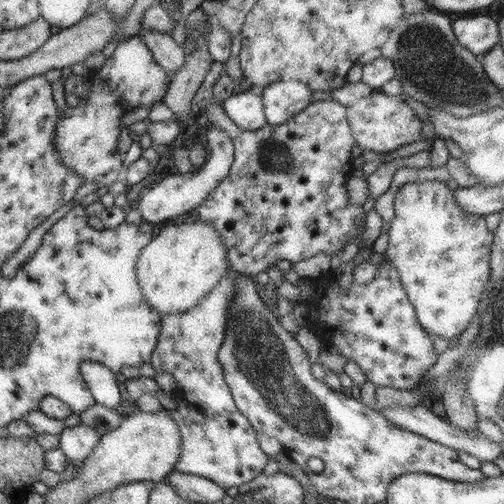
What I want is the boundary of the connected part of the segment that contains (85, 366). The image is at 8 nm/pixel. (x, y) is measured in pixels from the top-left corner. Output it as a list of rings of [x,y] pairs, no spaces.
[[[89,360],[82,362],[80,368],[85,383],[98,404],[116,409],[123,402],[119,381],[113,370],[100,362],[90,362]]]

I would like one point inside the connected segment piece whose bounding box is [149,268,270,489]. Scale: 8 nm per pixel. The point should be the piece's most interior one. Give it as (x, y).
(218, 442)

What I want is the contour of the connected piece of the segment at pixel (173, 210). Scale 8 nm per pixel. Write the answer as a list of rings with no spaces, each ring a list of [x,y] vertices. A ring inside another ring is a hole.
[[[212,126],[208,130],[208,145],[211,148],[206,162],[195,170],[194,173],[182,174],[180,172],[170,174],[157,184],[148,189],[133,205],[142,218],[148,223],[176,221],[190,216],[210,195],[211,192],[228,176],[235,159],[235,146],[232,138],[218,126]]]

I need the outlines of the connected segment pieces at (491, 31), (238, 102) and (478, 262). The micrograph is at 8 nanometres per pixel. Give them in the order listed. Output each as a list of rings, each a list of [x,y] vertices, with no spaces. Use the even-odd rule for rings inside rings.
[[[490,16],[459,18],[452,26],[459,44],[475,56],[488,53],[500,43],[498,23]]]
[[[258,90],[233,94],[222,105],[229,118],[242,130],[256,131],[267,124],[263,97]]]
[[[446,181],[406,183],[395,194],[395,217],[390,222],[386,260],[398,269],[401,283],[414,306],[418,322],[432,336],[453,340],[473,321],[481,298],[488,290],[490,256],[494,234],[486,227],[485,216],[465,211],[458,206],[453,190]]]

